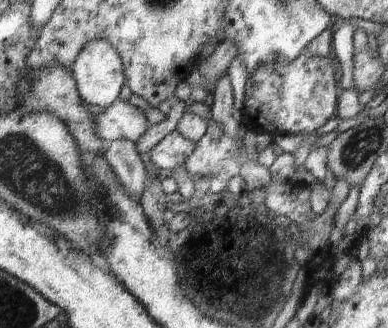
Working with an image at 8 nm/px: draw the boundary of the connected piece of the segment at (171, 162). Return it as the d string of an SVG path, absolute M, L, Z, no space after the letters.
M175 129L151 150L151 159L157 166L174 171L178 165L186 163L195 146L195 142L185 139Z

